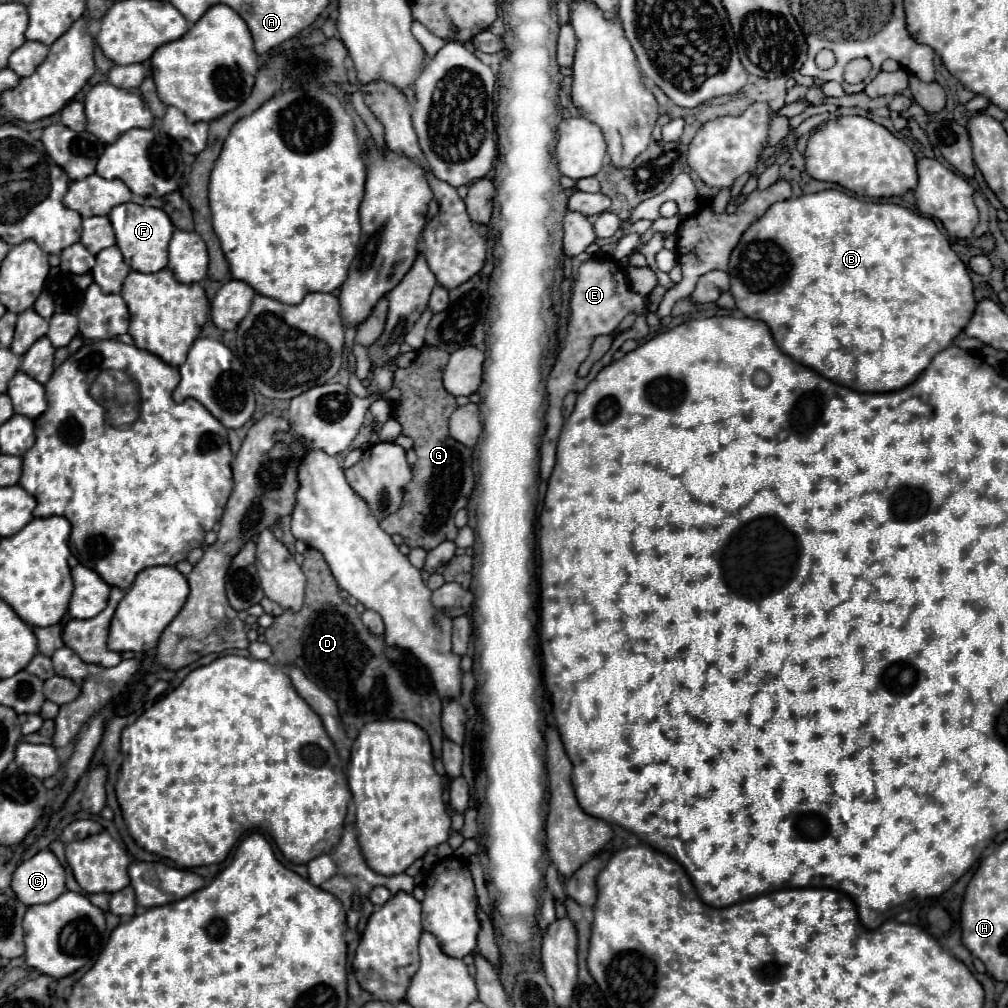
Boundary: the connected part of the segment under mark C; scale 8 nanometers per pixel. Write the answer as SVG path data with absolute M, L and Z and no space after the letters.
M48 849L22 861L12 873L12 891L24 905L50 903L66 891L64 869Z

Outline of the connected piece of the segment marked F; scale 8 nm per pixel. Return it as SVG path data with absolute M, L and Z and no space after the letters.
M122 203L116 205L108 215L114 233L116 245L124 255L124 261L140 273L156 273L168 265L168 243L174 233L174 225L170 217L156 207L142 207L136 203Z

